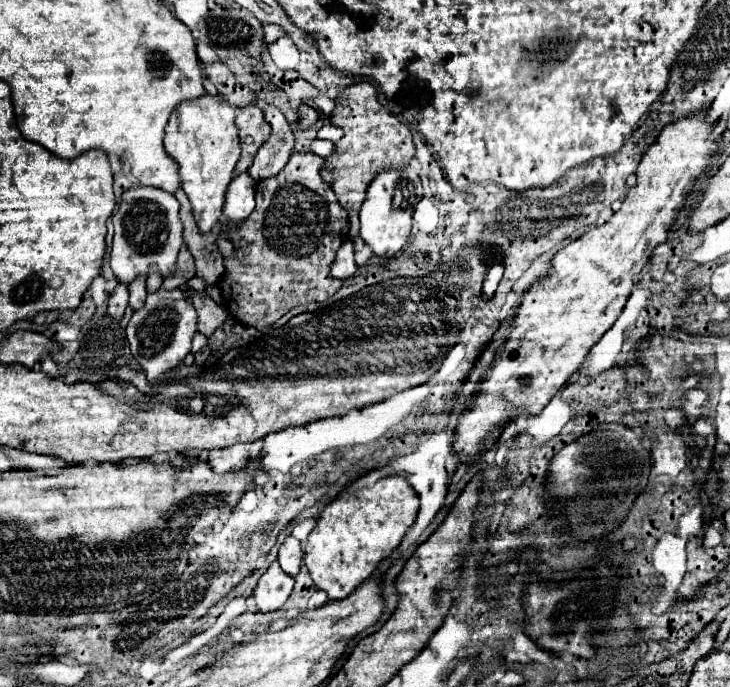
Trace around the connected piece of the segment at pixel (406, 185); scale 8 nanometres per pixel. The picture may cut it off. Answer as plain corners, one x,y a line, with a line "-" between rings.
412,167
400,171
382,171
368,187
366,201
360,209
360,237
378,257
394,257
406,245
412,229
412,213
416,203
422,199
422,185

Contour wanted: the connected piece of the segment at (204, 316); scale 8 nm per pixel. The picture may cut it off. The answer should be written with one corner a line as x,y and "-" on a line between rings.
196,293
192,297
192,303
194,303
194,309
198,313
198,331
206,337
210,337
220,325
226,323
226,309
218,303
214,303
208,295
204,293

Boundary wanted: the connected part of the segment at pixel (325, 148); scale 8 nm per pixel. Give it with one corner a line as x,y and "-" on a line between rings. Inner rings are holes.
314,139
312,145
310,145
310,151
326,159
328,155
334,153
334,143
332,141
322,141
322,139

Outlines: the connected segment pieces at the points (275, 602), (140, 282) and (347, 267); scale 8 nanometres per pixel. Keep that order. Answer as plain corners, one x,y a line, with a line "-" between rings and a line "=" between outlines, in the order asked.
274,561
268,571
260,577
252,597
260,613
278,611
290,597
294,587
294,579
282,571
282,567
=
138,275
128,285
128,291
130,291
130,307
132,309
144,307
144,301
146,301
146,275
=
348,239
342,243
336,261
332,263
332,275
340,277
340,279
348,279
352,277
356,271
356,263
354,263
354,243

